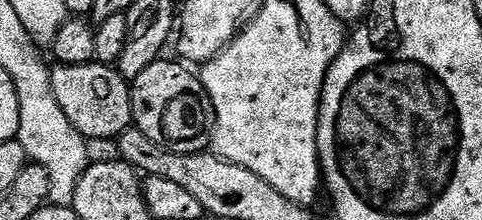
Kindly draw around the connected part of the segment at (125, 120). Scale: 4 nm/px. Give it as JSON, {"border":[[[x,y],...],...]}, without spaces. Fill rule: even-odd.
{"border":[[[92,63],[90,65],[56,64],[51,72],[51,87],[65,119],[84,139],[117,139],[126,129],[132,128],[133,107],[131,86],[120,75],[118,68]]]}

